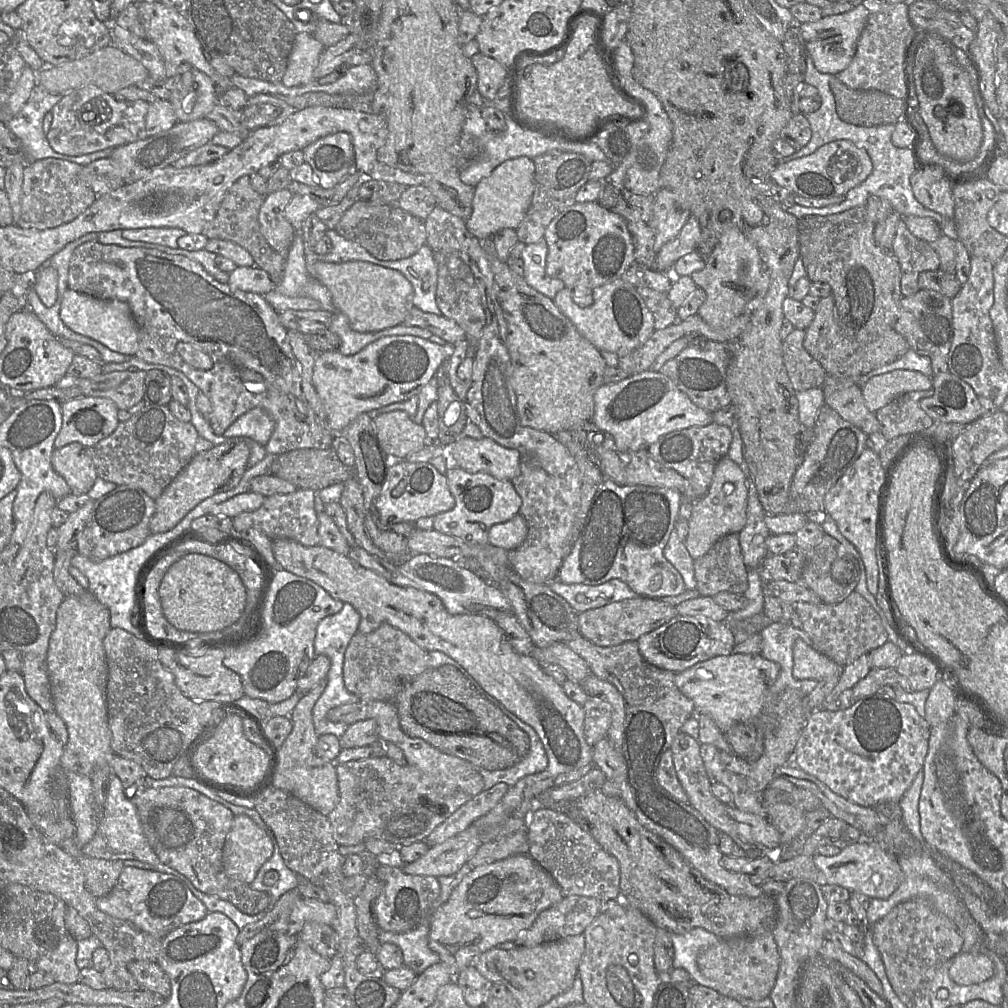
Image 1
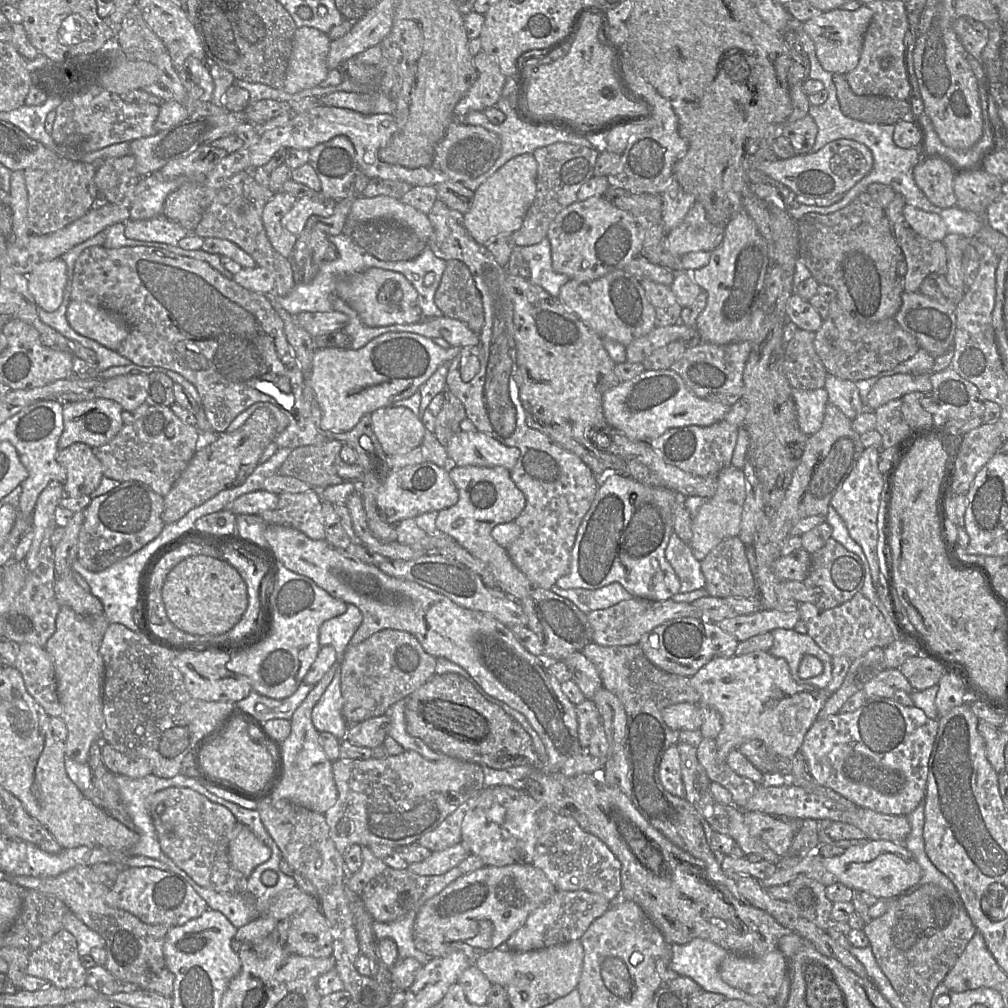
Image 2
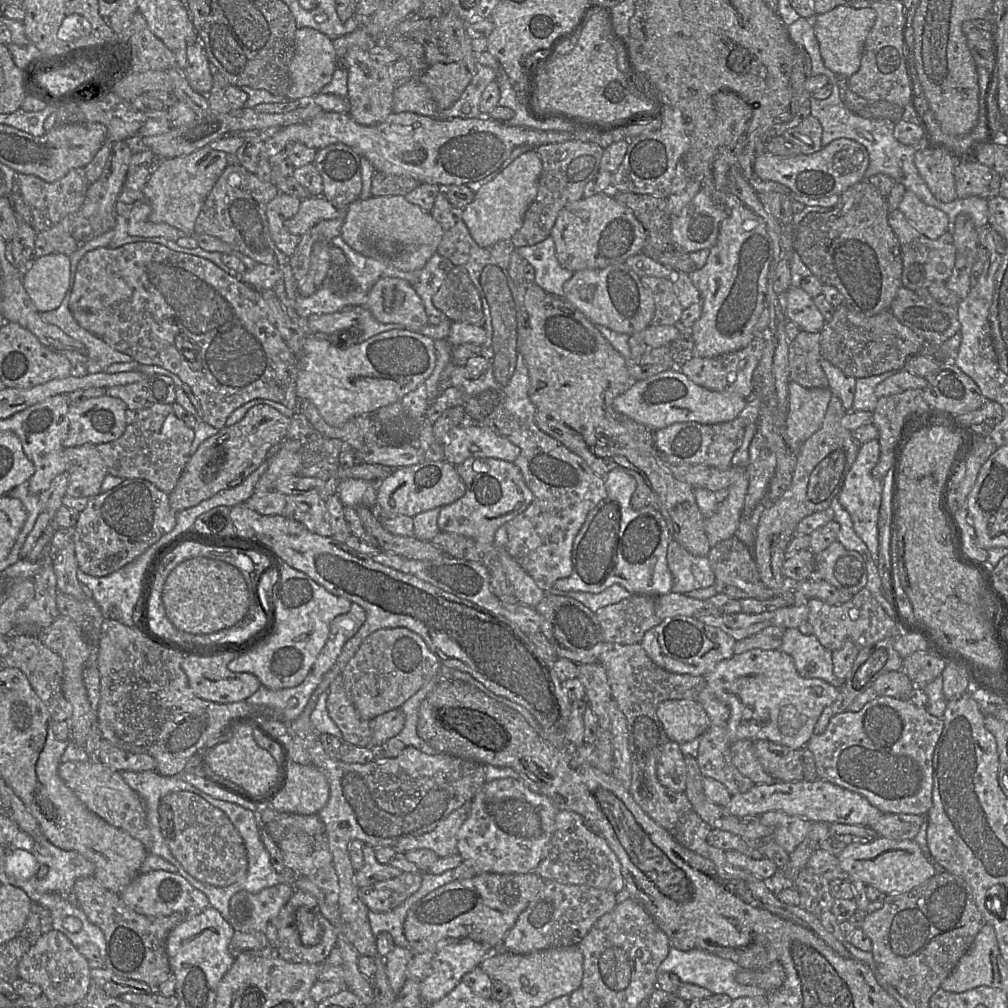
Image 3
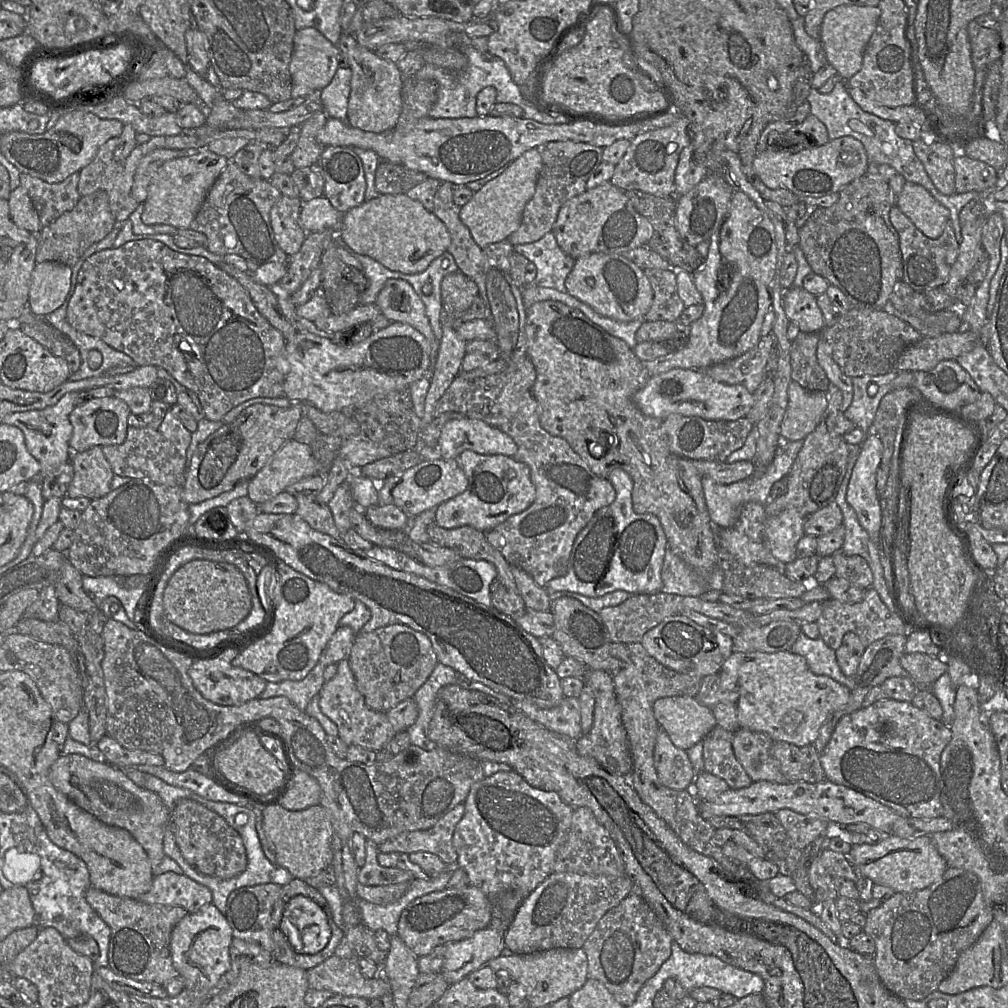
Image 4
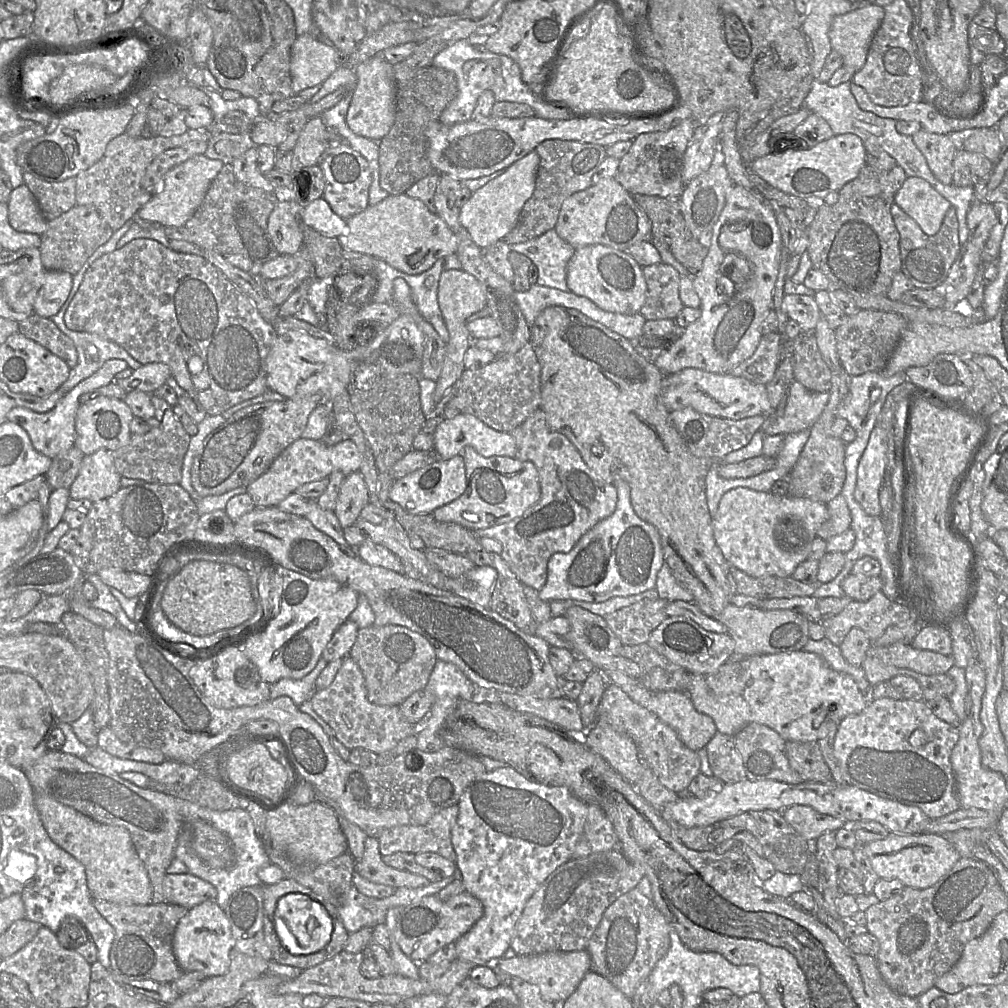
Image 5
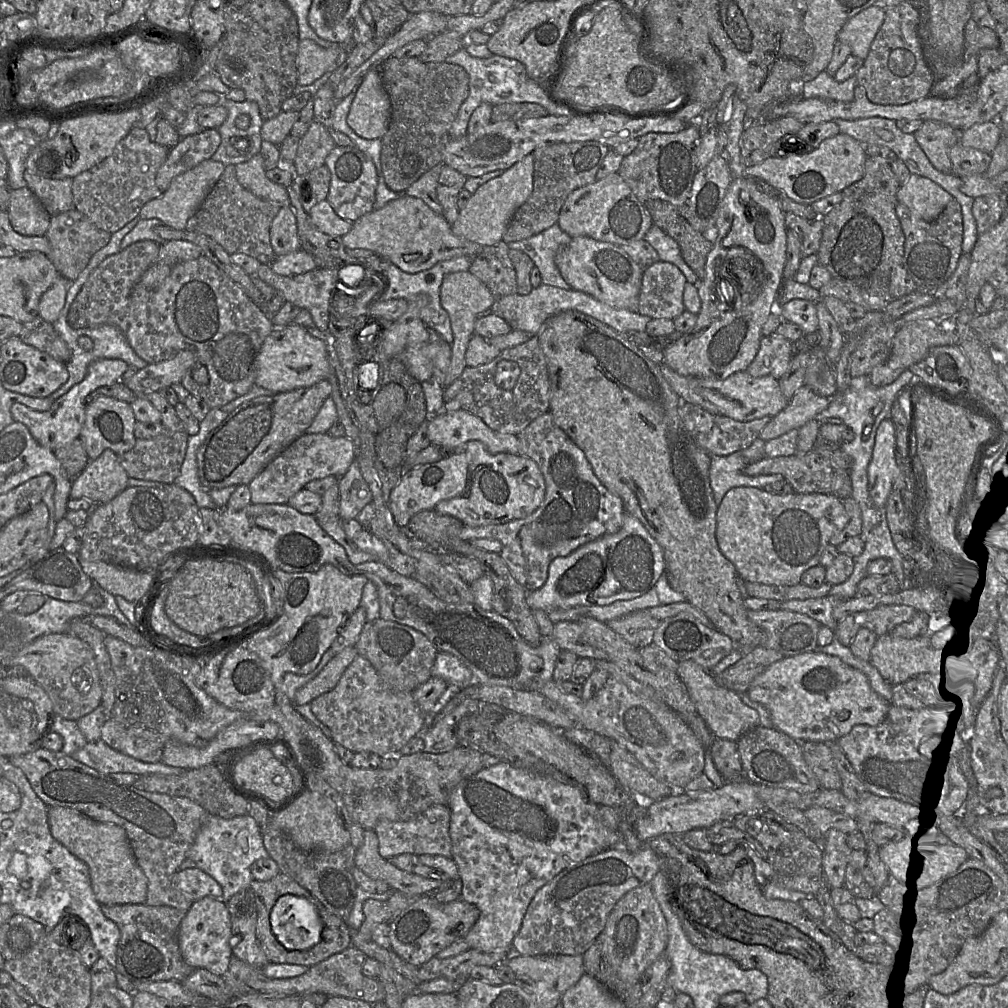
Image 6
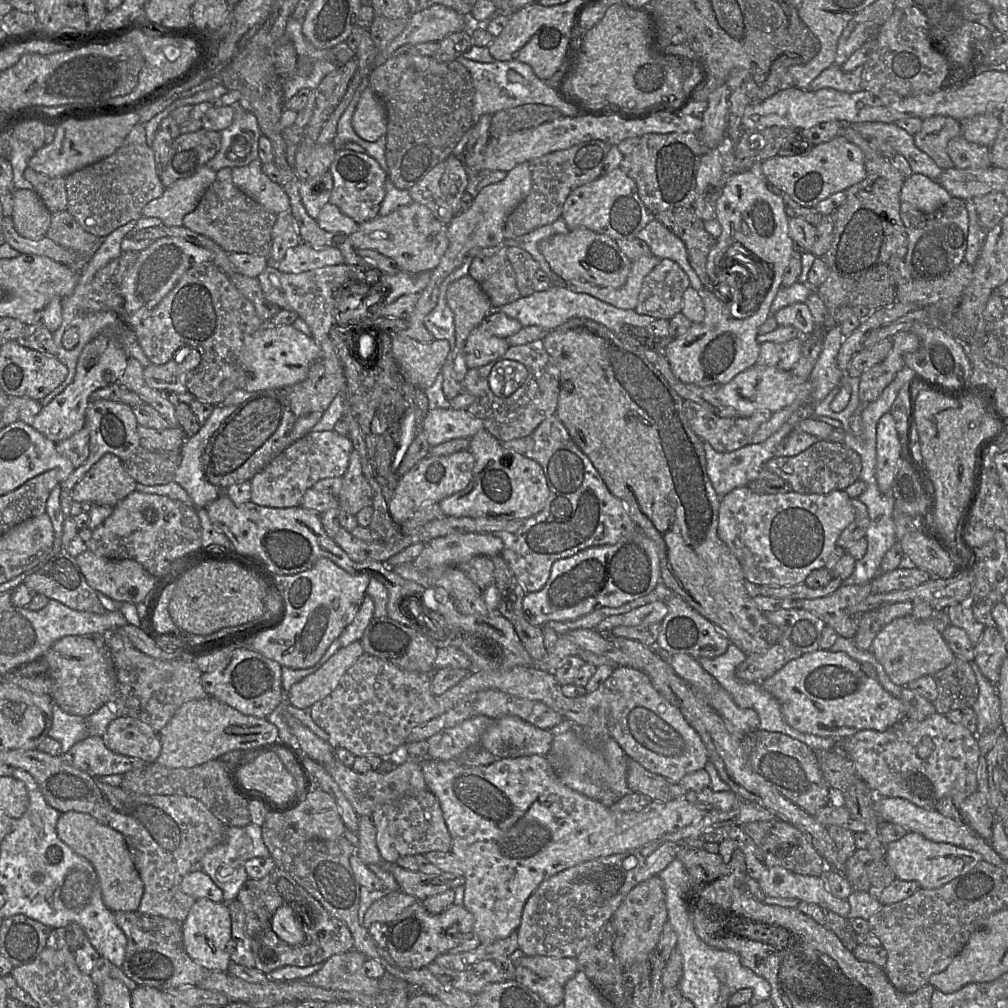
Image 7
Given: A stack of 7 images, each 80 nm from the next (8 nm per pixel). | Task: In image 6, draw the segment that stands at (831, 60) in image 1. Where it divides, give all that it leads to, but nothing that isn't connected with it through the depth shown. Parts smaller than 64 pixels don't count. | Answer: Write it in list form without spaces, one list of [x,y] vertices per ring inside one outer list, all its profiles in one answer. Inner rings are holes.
[[[872,5],[846,21],[838,33],[838,40],[847,43],[852,55],[864,61],[884,17],[885,9]]]

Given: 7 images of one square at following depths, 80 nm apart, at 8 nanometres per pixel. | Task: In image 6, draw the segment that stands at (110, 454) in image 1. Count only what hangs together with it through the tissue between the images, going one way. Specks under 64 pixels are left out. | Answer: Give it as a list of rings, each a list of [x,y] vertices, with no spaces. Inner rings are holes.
[[[159,391],[136,396],[144,396],[161,413],[161,424],[165,430],[152,439],[137,439],[130,451],[118,456],[120,464],[129,478],[172,484],[179,476],[189,435],[185,431],[182,421],[178,418],[175,408]]]

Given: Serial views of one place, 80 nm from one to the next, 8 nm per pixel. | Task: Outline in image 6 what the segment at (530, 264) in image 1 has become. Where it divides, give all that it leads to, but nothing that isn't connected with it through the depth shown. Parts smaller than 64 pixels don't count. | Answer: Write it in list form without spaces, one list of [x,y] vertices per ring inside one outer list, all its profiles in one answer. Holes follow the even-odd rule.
[[[556,223],[541,233],[507,245],[510,249],[520,250],[530,257],[540,271],[542,284],[569,290],[571,287],[564,281],[555,264],[555,256],[571,240]]]

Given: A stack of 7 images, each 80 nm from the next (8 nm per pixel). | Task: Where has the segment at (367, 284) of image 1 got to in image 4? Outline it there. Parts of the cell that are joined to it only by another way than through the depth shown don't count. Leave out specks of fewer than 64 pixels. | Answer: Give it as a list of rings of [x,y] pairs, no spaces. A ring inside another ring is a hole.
[[[389,279],[377,296],[375,305],[391,322],[405,323],[419,331],[430,345],[431,366],[438,357],[440,341],[436,339],[425,306],[413,287],[402,279]]]

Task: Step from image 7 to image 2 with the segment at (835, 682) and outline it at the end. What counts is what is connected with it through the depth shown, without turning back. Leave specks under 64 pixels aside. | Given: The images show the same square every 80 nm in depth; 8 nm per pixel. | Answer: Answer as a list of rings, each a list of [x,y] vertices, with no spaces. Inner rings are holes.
[[[754,651],[740,656],[733,655],[730,658],[714,657],[689,680],[691,686],[700,694],[700,701],[715,709],[721,716],[722,729],[715,738],[719,763],[726,762],[731,750],[754,739],[763,741],[778,755],[793,757],[799,753],[807,731],[816,721],[818,713],[831,694],[825,688],[819,689],[795,682],[787,661],[771,655],[768,651]]]

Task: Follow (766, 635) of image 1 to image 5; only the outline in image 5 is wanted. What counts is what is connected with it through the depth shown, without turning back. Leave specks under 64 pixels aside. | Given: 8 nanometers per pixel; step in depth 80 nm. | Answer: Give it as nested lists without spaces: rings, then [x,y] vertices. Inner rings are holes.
[[[824,637],[819,641],[809,639],[803,647],[804,651],[815,653],[835,671],[845,673],[853,677],[859,689],[869,697],[872,686],[866,679],[864,670],[860,667],[849,664],[842,656],[839,646],[834,645],[828,638]]]

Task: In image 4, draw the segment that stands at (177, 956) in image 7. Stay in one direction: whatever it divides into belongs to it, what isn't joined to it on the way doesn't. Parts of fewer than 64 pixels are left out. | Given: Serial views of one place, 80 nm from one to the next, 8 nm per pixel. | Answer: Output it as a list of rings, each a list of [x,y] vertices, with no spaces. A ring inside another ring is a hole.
[[[89,887],[86,901],[111,930],[108,967],[116,974],[137,981],[165,985],[179,973],[173,966],[170,937],[175,925],[188,912],[179,906],[145,904]]]

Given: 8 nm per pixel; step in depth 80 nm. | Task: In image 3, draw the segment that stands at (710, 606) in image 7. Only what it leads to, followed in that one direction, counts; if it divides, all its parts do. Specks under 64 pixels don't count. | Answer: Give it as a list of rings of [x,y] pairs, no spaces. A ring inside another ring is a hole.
[[[523,281],[520,284],[516,284],[516,290],[518,295],[518,334],[519,334],[519,350],[523,356],[524,362],[528,369],[529,376],[529,388],[528,395],[535,407],[534,420],[538,428],[562,443],[571,452],[578,455],[592,470],[593,472],[604,478],[612,470],[622,470],[631,475],[637,483],[636,490],[632,495],[631,505],[634,509],[642,509],[647,506],[654,507],[661,512],[665,521],[667,522],[669,531],[671,533],[671,538],[677,541],[683,548],[685,548],[689,553],[699,556],[707,557],[711,547],[705,532],[705,520],[706,518],[702,515],[695,499],[695,488],[691,485],[681,482],[675,479],[672,474],[662,465],[661,460],[658,456],[658,450],[654,444],[654,430],[642,425],[631,418],[617,412],[613,408],[614,399],[627,391],[636,380],[630,375],[628,371],[629,363],[624,359],[624,357],[613,348],[613,346],[603,337],[601,332],[598,330],[596,325],[594,325],[588,318],[586,318],[577,308],[575,308],[570,302],[568,302],[564,297],[559,297],[547,293],[534,282]],[[600,437],[612,438],[614,444],[617,448],[610,449],[607,456],[604,458],[599,458],[594,454],[595,444],[598,443],[597,440]]]

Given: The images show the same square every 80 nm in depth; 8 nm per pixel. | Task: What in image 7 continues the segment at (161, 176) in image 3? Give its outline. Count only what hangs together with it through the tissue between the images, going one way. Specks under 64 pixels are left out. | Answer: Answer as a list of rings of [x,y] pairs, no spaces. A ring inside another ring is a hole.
[[[205,165],[193,176],[176,180],[164,189],[162,196],[143,208],[142,216],[159,218],[163,226],[182,226],[184,216],[197,207],[208,187],[215,181],[216,174],[215,170]]]

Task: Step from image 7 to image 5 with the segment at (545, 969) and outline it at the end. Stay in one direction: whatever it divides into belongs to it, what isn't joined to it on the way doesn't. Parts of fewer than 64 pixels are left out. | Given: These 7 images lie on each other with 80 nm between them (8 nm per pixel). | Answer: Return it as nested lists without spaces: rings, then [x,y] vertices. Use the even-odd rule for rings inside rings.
[[[586,950],[553,951],[535,955],[517,954],[513,957],[503,957],[494,964],[513,977],[519,977],[537,986],[544,1000],[555,1003],[567,999],[576,990],[585,974],[590,970],[591,958]]]

